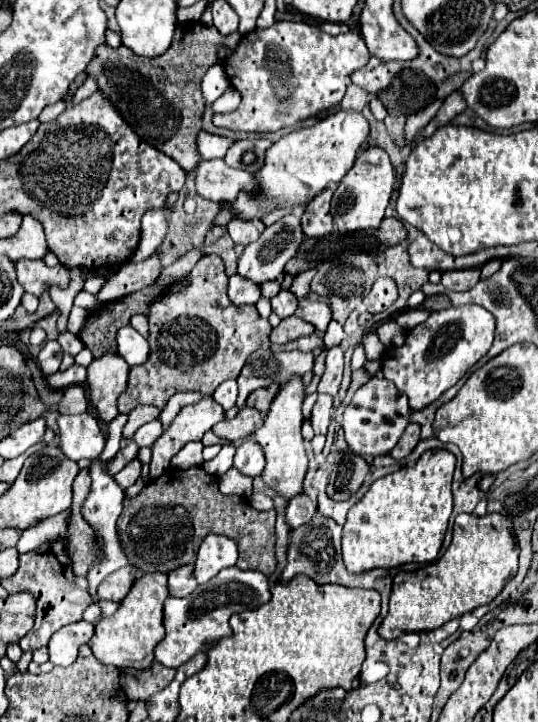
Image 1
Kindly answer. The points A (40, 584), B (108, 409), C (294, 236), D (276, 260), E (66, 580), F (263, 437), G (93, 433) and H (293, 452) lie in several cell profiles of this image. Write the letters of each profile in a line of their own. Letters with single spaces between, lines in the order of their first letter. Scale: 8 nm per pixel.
A E
B
C D
F H
G

